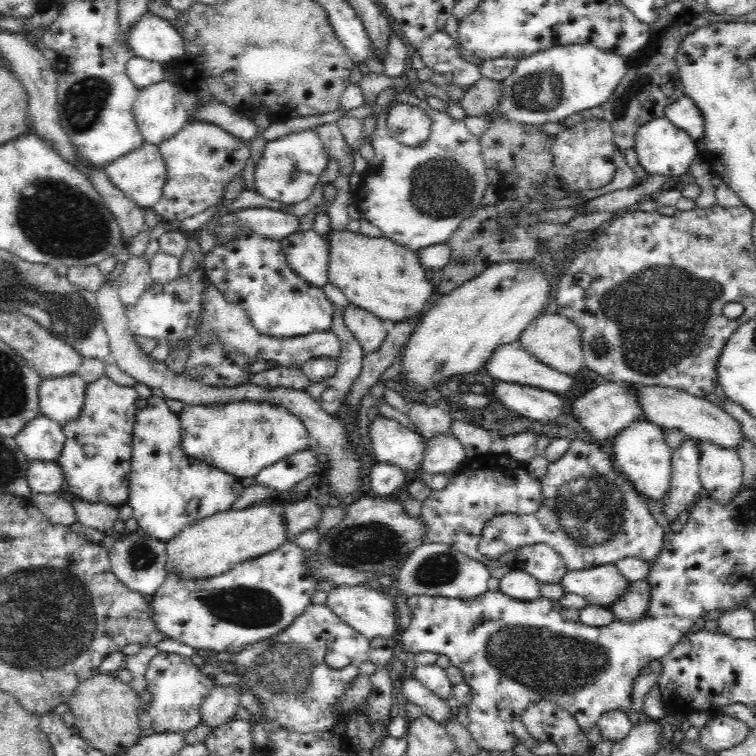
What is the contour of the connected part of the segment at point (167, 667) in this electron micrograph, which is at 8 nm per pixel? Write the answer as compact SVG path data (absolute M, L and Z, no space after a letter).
M159 652L150 658L146 670L144 670L146 689L152 699L143 708L150 710L151 728L150 733L182 733L192 730L201 722L201 704L210 691L215 687L213 679L203 675L198 665L190 661L190 657L175 653Z

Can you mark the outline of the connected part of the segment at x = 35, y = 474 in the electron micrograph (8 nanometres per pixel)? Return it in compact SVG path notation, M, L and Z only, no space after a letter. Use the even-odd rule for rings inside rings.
M28 459L29 472L26 482L31 492L42 494L60 494L66 487L62 469L57 462L35 461Z

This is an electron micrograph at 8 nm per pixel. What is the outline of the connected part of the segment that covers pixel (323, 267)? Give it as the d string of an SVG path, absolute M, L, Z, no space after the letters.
M315 230L297 231L281 240L289 268L311 286L322 288L327 279L329 241Z

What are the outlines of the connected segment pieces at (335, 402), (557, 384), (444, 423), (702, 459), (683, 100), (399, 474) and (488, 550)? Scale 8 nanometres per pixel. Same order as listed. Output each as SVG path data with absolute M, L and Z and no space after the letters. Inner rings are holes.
M336 306L332 320L333 334L341 343L337 359L337 371L324 382L307 388L307 394L328 414L337 416L345 403L354 381L360 376L364 351L359 341L348 331L342 319L342 310Z
M518 341L500 345L482 366L486 374L502 382L534 386L550 392L566 392L572 386L572 377L560 374L522 349Z
M412 402L406 410L408 418L422 433L424 440L432 438L434 434L450 432L450 424L454 419L454 413L443 407L428 405L425 403Z
M695 440L701 487L708 496L728 502L743 488L743 462L737 449L724 449L710 441Z
M682 95L676 101L670 102L665 108L664 117L674 123L674 126L677 126L680 130L685 130L689 137L693 138L697 143L702 140L704 119L702 119L701 110L686 95Z
M388 462L374 463L369 476L369 494L382 498L389 497L398 486L410 480L405 470Z
M574 440L571 442L570 448L564 453L557 461L551 462L548 465L548 472L541 477L542 483L542 494L543 494L543 503L542 506L533 512L532 514L518 514L513 516L496 516L490 518L488 524L484 526L481 534L481 541L478 542L478 551L489 559L495 560L499 559L503 554L508 554L514 550L520 550L524 546L533 546L534 544L546 543L558 552L563 558L565 565L570 570L584 570L587 568L592 568L595 566L604 566L604 565L614 565L615 562L622 560L623 558L638 557L647 560L648 562L654 562L656 554L658 554L659 549L663 544L663 536L666 534L666 531L662 530L662 527L658 525L652 514L648 511L646 504L638 497L638 494L634 491L634 486L630 481L624 479L624 476L618 475L614 469L612 469L612 462L608 454L600 451L596 445L580 442Z

